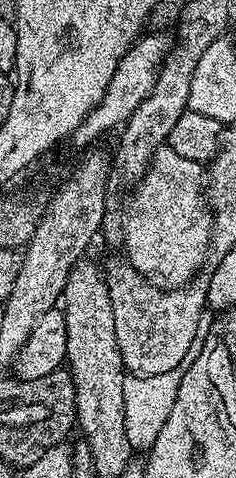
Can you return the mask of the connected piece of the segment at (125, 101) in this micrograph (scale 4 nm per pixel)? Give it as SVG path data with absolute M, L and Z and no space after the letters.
M150 33L140 36L127 49L125 56L119 61L111 81L107 85L105 95L91 109L91 113L74 129L71 136L71 143L80 149L88 148L101 133L105 133L114 127L120 128L128 123L131 113L139 107L146 99L151 89L154 88L157 80L158 70L161 68L162 61L168 51L171 41L161 33Z

